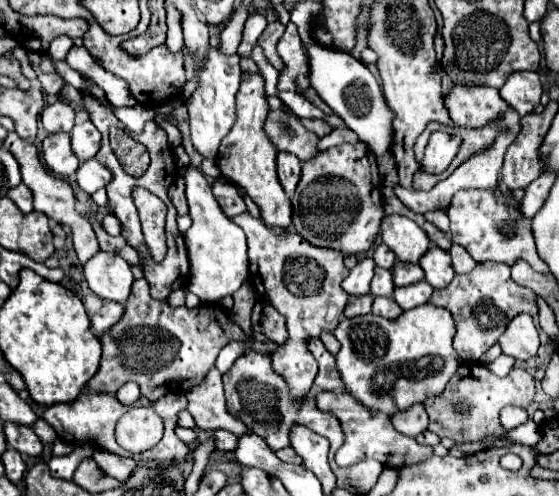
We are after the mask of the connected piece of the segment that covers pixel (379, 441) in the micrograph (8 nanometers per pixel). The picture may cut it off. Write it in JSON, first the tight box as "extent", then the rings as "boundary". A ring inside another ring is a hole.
{"extent":[315,392,433,468],"boundary":[[[317,392],[315,402],[321,412],[331,412],[345,432],[345,442],[335,454],[335,462],[339,466],[353,466],[363,460],[379,460],[385,468],[403,468],[421,464],[433,456],[431,446],[421,446],[415,438],[395,432],[389,416],[371,416],[367,408],[359,408],[359,402],[353,400],[353,396],[343,392]]]}

